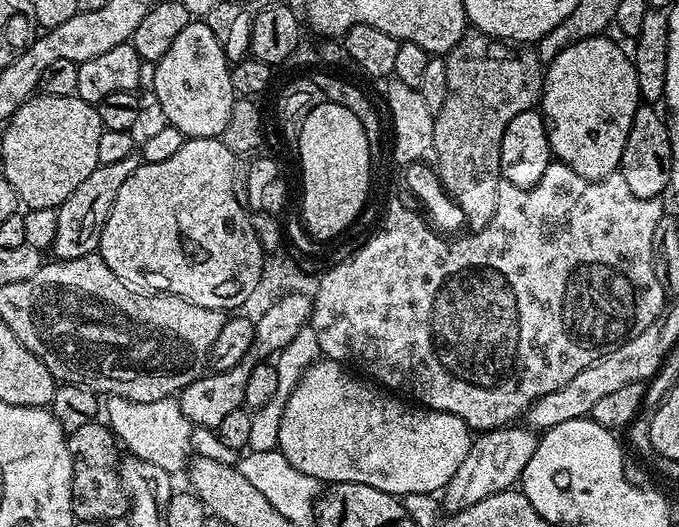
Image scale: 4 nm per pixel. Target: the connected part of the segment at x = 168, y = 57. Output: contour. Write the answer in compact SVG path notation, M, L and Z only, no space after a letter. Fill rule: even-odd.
M196 18L188 23L182 34L178 34L178 38L174 38L170 50L155 61L152 92L168 119L165 121L185 138L211 140L223 137L226 122L230 122L230 110L238 99L227 54L225 45L214 38L208 23Z

